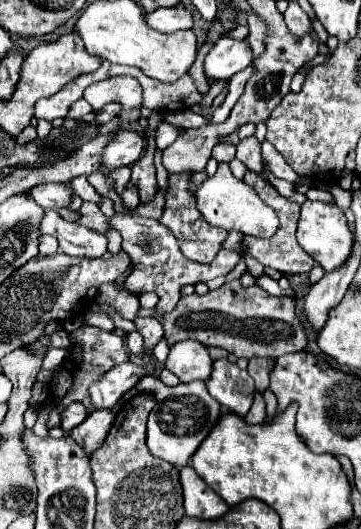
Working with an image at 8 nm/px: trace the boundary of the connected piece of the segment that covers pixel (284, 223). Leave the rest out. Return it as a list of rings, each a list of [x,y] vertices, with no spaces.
[[[249,170],[249,172],[245,174],[243,182],[247,182],[249,186],[253,186],[261,200],[263,200],[267,206],[271,206],[271,208],[277,212],[277,216],[279,216],[279,230],[277,230],[277,234],[275,234],[273,238],[263,240],[263,238],[253,238],[253,236],[243,236],[245,252],[251,254],[255,260],[259,260],[263,266],[275,268],[275,270],[279,270],[279,272],[283,272],[283,274],[307,274],[307,272],[315,266],[315,260],[313,260],[309,254],[303,252],[303,248],[299,246],[299,242],[297,242],[297,238],[295,238],[295,230],[297,230],[297,220],[299,220],[299,210],[301,210],[301,206],[299,206],[297,202],[291,202],[291,200],[287,200],[285,196],[281,196],[281,194],[277,192],[277,188],[271,186],[267,180],[263,180],[257,172],[251,172],[251,170]]]

